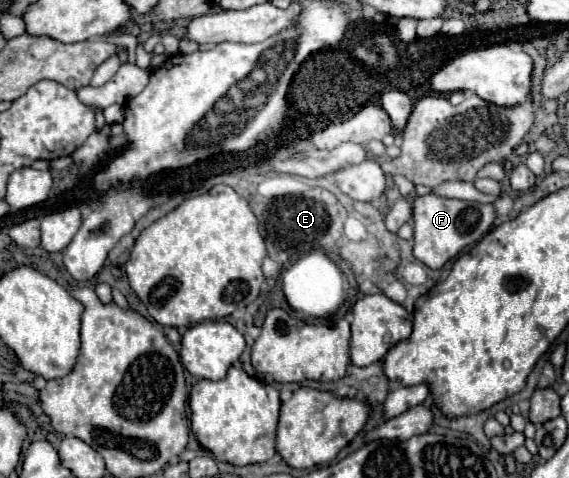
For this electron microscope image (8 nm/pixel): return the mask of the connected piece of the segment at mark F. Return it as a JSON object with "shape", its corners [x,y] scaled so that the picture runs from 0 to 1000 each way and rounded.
{"shape":[[[761,404],[726,416],[726,479],[729,513],[726,533],[757,563],[775,563],[789,542],[796,542],[821,513],[835,513],[859,487],[870,462],[866,429],[845,429],[835,421],[779,416]]]}

